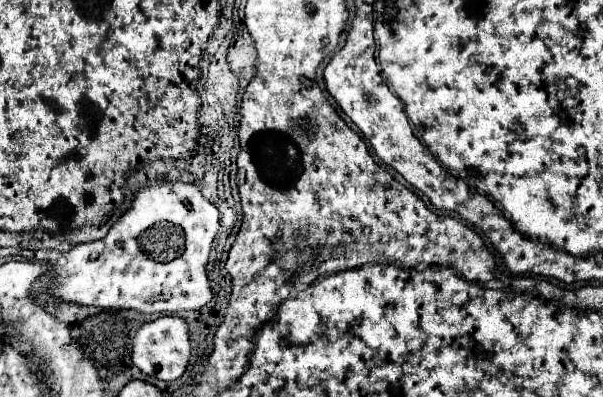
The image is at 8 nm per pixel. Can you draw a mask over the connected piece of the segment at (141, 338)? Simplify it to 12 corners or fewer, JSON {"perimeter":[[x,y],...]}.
{"perimeter":[[183,317],[135,333],[131,359],[149,377],[175,381],[191,357]]}

